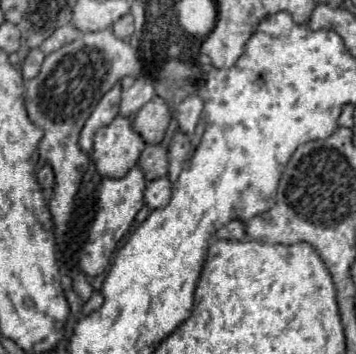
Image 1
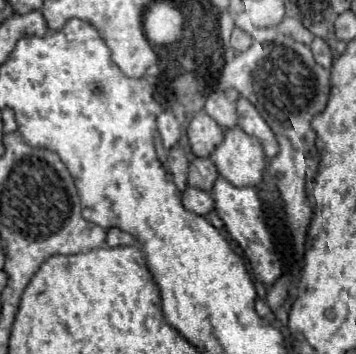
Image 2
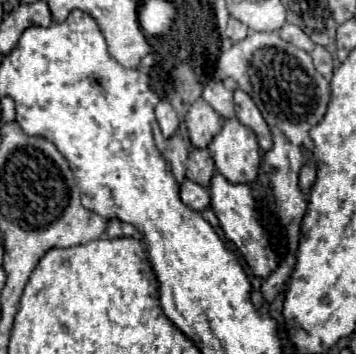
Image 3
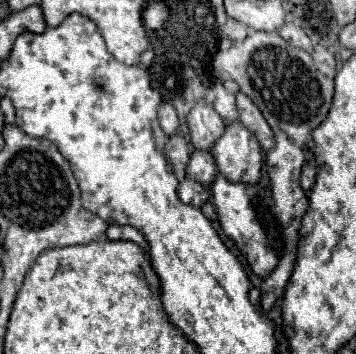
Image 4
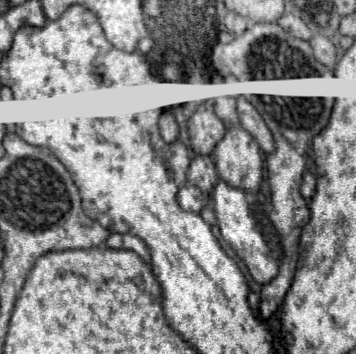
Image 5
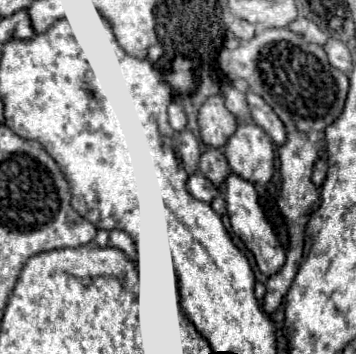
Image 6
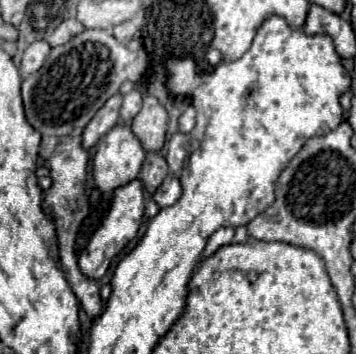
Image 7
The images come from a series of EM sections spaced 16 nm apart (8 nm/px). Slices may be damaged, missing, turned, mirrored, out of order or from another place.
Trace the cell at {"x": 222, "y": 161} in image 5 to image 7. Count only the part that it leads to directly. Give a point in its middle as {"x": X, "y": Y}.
{"x": 120, "y": 156}

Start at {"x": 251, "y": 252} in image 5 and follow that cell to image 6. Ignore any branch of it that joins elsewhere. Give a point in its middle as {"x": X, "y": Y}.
{"x": 247, "y": 221}

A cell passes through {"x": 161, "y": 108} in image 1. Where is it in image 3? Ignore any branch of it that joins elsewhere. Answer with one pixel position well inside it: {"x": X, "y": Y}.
{"x": 204, "y": 125}

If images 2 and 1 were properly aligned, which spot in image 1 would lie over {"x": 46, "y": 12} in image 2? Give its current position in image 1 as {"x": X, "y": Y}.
{"x": 310, "y": 7}

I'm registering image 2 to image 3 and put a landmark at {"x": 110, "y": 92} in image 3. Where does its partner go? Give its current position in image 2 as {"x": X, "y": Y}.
{"x": 112, "y": 101}

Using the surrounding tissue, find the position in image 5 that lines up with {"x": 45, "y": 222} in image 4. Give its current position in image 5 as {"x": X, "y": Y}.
{"x": 45, "y": 225}

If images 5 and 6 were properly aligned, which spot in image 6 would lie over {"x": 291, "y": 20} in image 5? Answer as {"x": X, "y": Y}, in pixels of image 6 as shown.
{"x": 304, "y": 26}

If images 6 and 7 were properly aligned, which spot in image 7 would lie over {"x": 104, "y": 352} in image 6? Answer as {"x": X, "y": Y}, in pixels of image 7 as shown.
{"x": 228, "y": 344}

